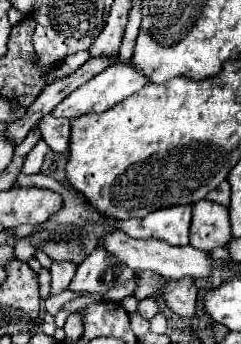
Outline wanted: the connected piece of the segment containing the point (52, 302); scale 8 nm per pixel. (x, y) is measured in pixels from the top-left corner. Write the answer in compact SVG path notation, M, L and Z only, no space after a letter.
M65 290L64 292L58 295L51 295L45 301L46 311L50 313L52 316L55 316L67 302L72 301L80 296L80 294L69 290Z

